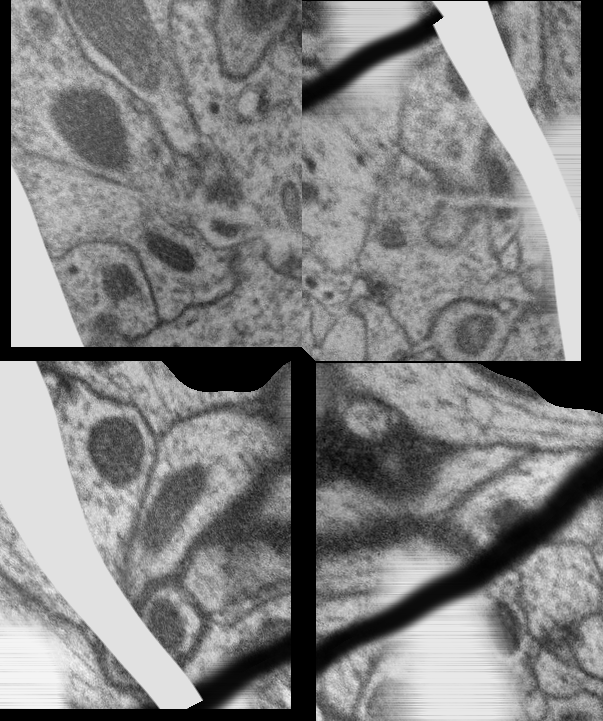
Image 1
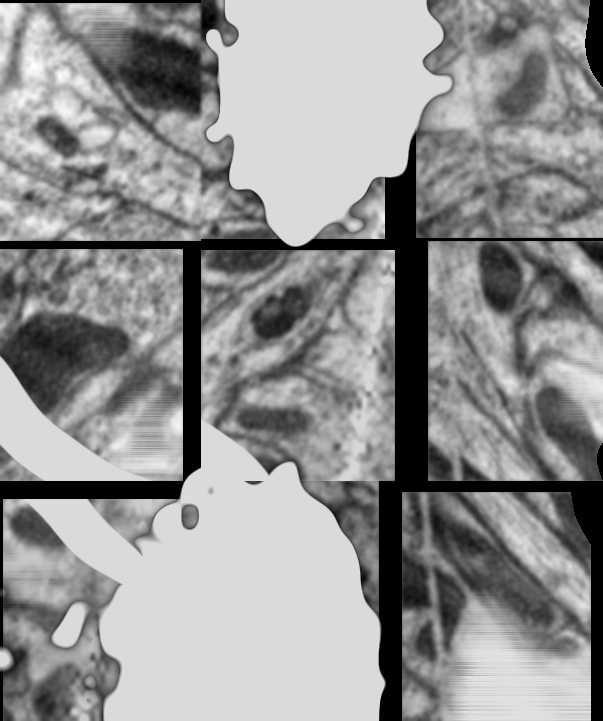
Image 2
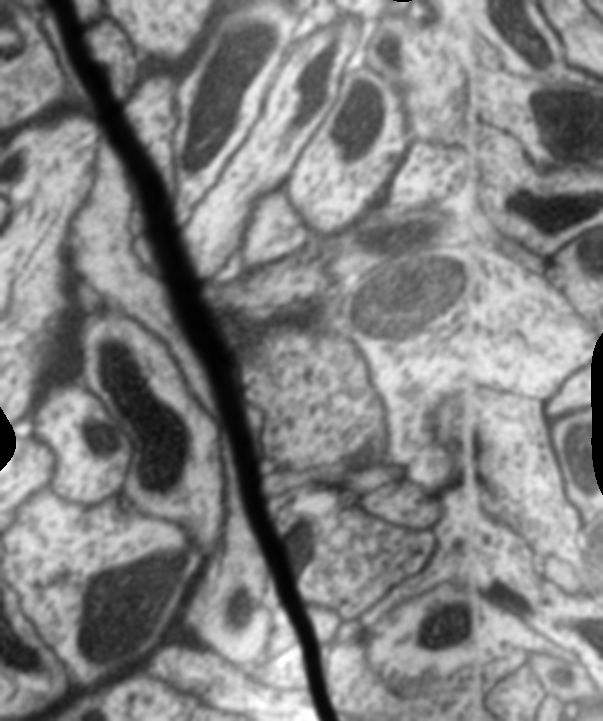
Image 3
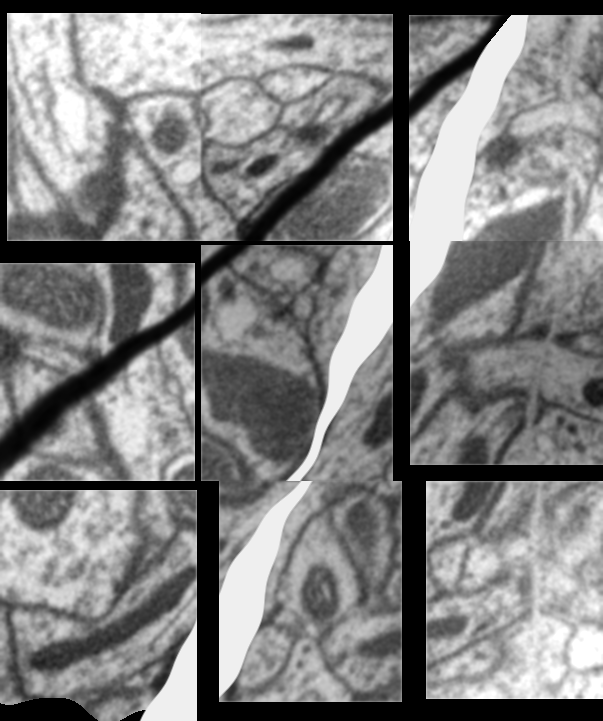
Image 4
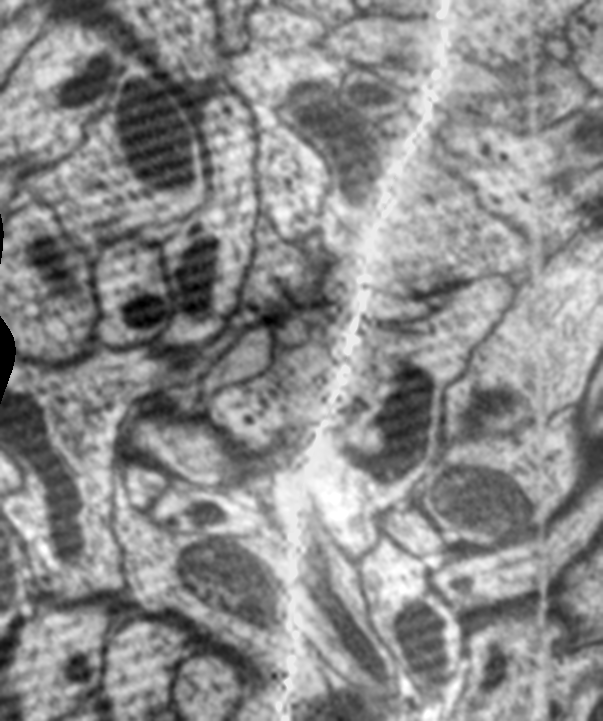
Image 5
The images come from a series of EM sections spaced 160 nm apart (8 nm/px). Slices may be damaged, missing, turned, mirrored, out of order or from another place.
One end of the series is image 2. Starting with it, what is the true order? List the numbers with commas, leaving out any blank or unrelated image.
2, 5, 3, 1, 4

